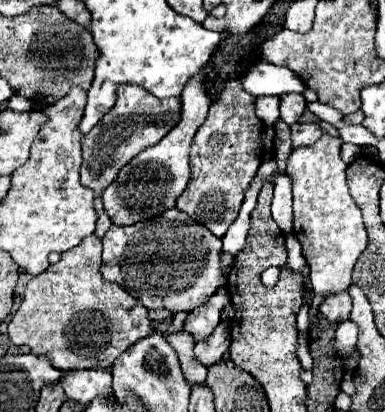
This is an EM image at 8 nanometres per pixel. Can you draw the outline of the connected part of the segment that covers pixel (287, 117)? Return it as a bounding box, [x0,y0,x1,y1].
[281,93,305,125]

